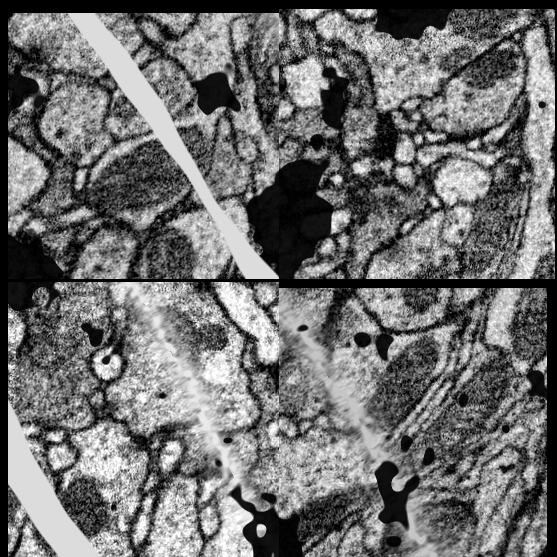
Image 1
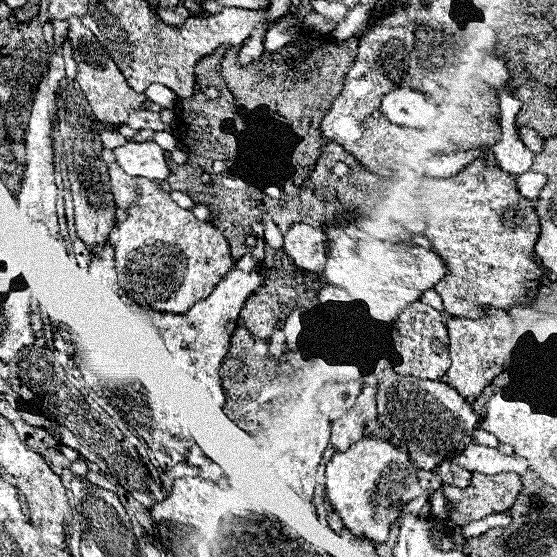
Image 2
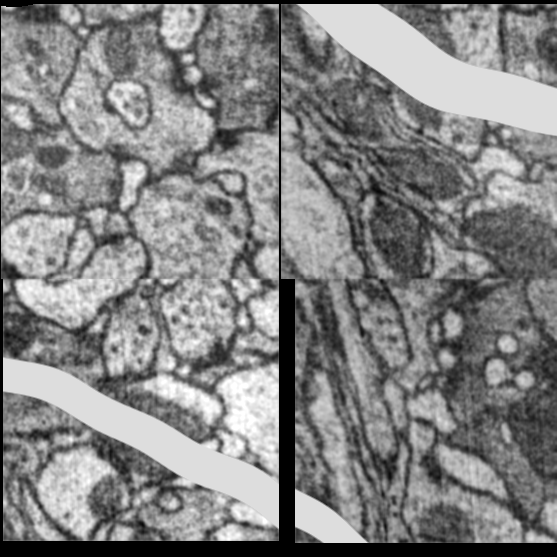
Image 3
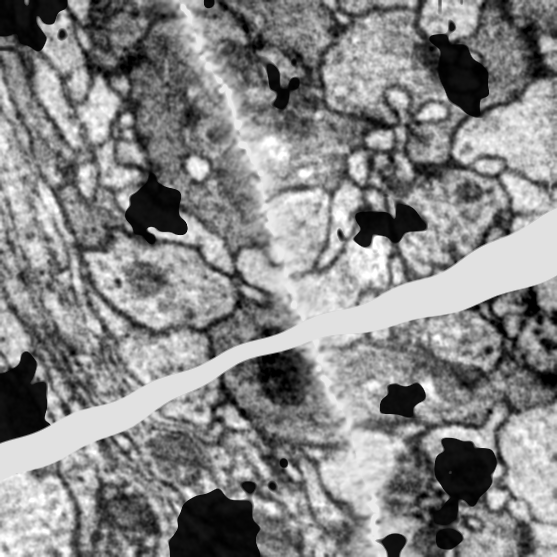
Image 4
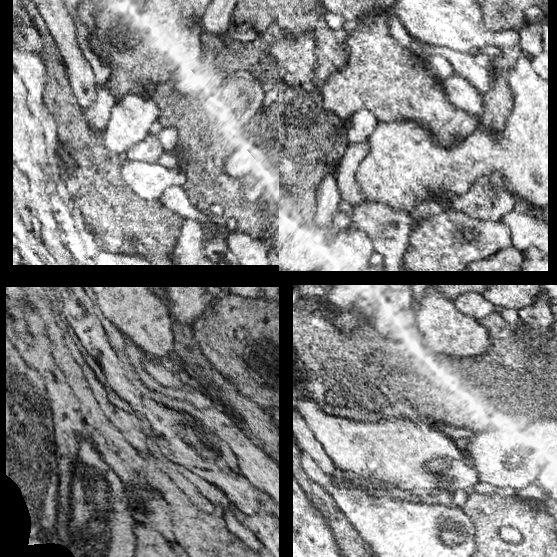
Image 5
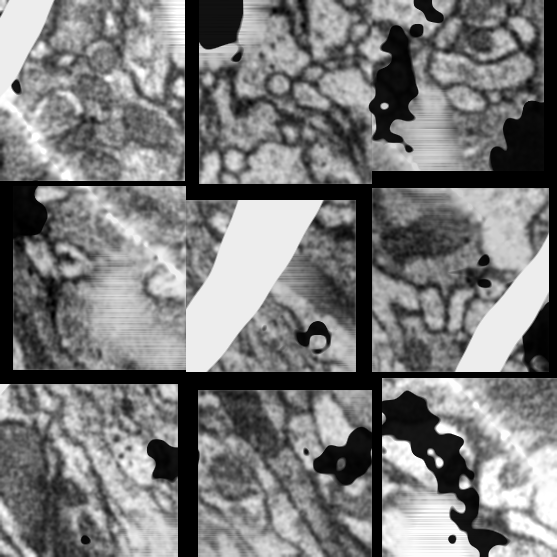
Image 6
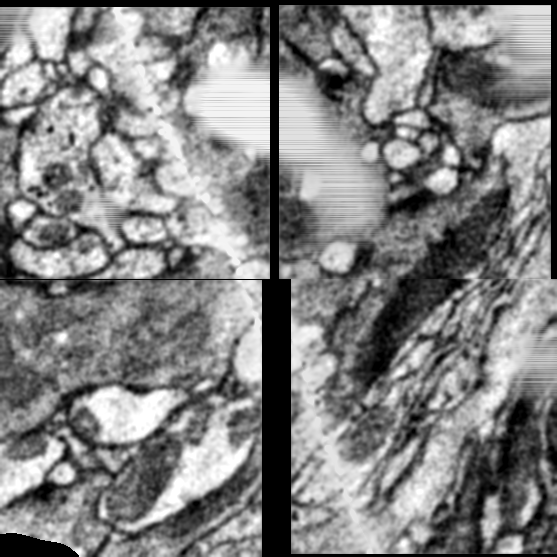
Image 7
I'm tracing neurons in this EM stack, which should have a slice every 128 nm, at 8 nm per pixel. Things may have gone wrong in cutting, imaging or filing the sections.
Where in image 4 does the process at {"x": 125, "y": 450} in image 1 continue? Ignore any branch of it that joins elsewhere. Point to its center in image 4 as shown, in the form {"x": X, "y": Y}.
{"x": 448, "y": 209}

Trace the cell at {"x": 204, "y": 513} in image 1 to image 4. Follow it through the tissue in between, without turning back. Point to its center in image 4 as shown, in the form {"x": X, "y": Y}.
{"x": 360, "y": 167}

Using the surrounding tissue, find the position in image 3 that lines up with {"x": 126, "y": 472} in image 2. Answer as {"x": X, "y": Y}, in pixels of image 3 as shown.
{"x": 425, "y": 185}

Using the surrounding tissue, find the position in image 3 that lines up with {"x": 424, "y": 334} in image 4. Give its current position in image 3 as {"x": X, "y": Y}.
{"x": 154, "y": 295}

